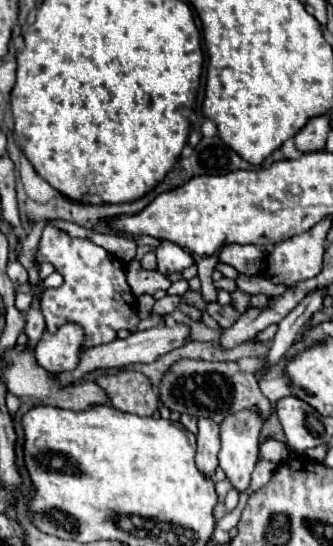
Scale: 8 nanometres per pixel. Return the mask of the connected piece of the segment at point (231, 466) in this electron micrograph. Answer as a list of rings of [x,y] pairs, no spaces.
[[[243,410],[237,414],[229,414],[221,424],[221,452],[219,452],[219,466],[223,468],[231,486],[241,494],[249,488],[251,472],[257,464],[259,456],[259,432],[261,432],[261,418],[255,410]]]

